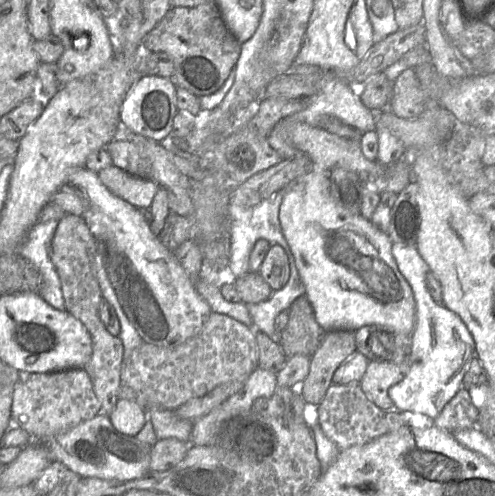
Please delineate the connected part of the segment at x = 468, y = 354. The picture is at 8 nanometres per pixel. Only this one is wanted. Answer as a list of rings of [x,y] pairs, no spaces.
[[[393,243],[392,254],[399,271],[412,288],[416,322],[411,334],[410,369],[403,380],[389,388],[388,396],[395,410],[434,419],[456,393],[464,388],[463,378],[472,361],[478,358],[475,342],[461,318],[444,304],[433,300],[426,286],[430,268],[417,247]]]

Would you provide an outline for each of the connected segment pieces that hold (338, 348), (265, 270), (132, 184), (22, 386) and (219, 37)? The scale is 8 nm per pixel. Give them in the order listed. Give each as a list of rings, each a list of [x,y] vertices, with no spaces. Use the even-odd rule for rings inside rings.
[[[328,331],[323,343],[310,358],[309,373],[295,390],[306,403],[318,405],[323,400],[336,369],[355,351],[355,331]]]
[[[272,244],[258,272],[273,291],[283,288],[290,277],[289,260],[279,244]]]
[[[114,165],[99,171],[98,176],[112,193],[140,210],[149,208],[159,187],[153,179],[133,176]]]
[[[83,368],[26,375],[15,385],[10,429],[22,428],[31,436],[53,436],[99,414],[101,404],[91,378]]]
[[[215,2],[196,7],[171,7],[143,40],[142,52],[164,52],[174,63],[171,77],[177,87],[183,87],[196,96],[216,92],[228,78],[240,55],[240,43],[229,31]]]

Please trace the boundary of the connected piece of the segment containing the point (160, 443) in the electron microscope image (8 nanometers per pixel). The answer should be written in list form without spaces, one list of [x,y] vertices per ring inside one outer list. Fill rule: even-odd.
[[[177,438],[159,439],[152,447],[150,471],[166,471],[180,463],[191,445]]]

